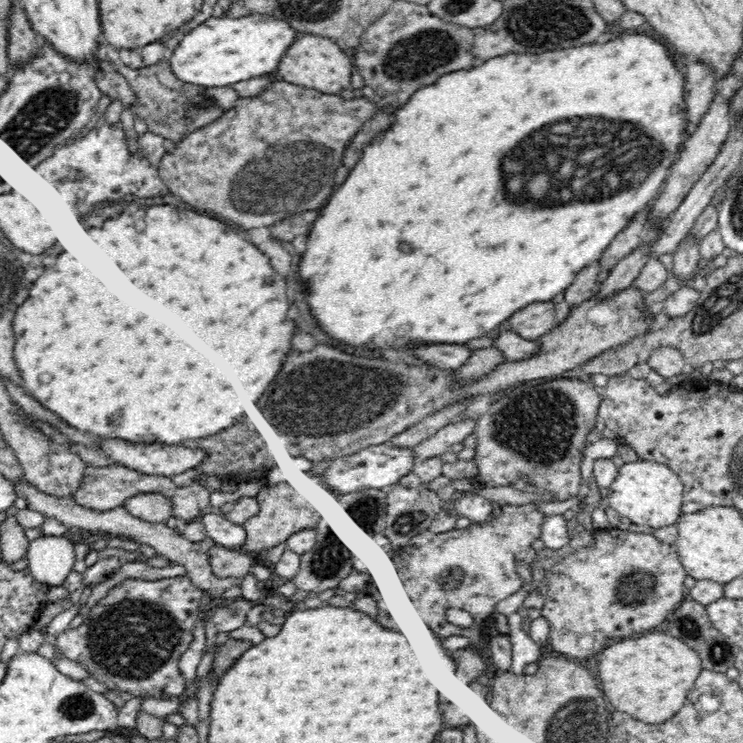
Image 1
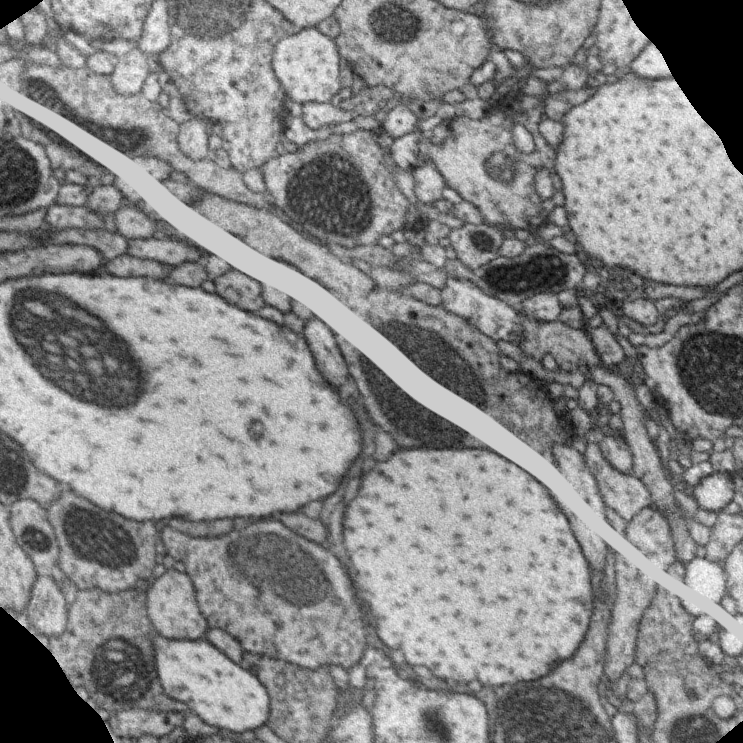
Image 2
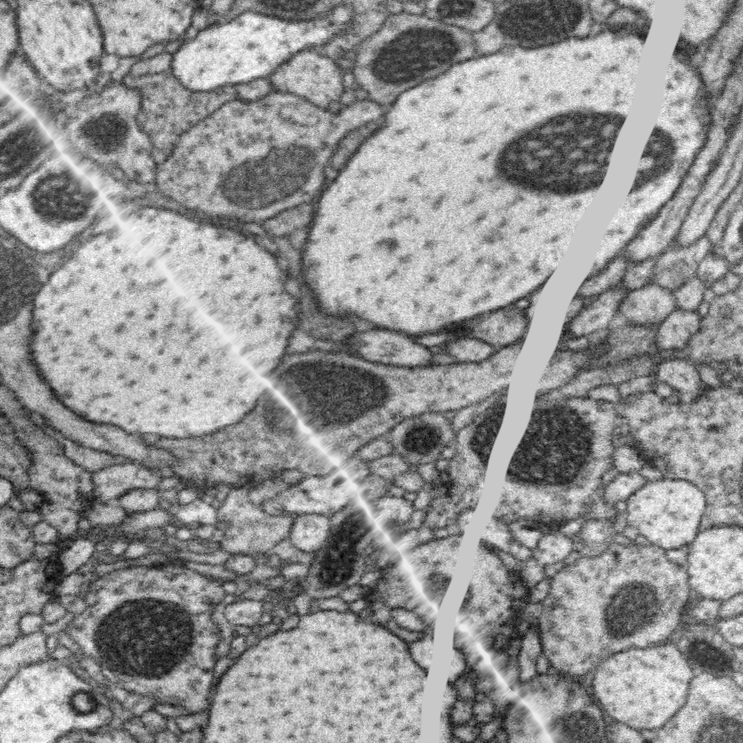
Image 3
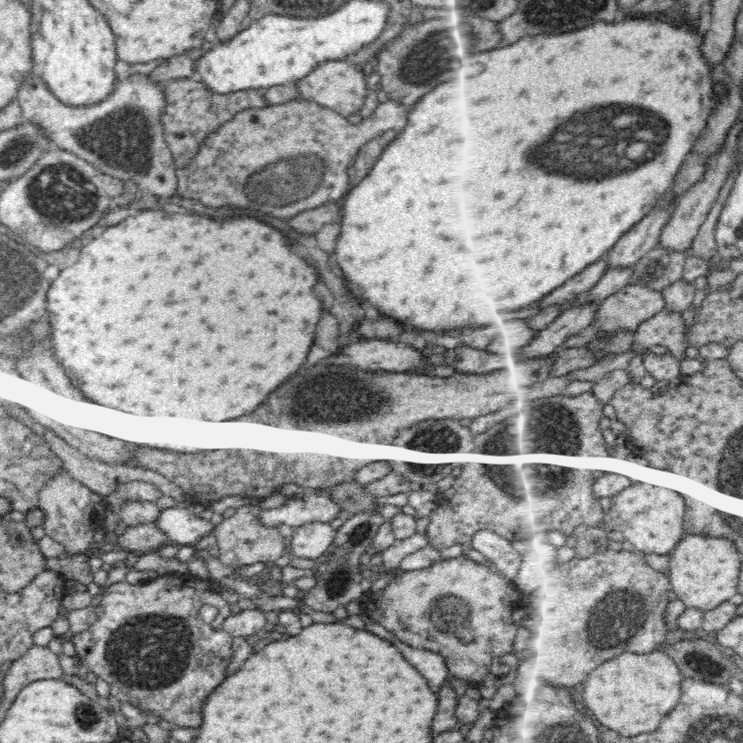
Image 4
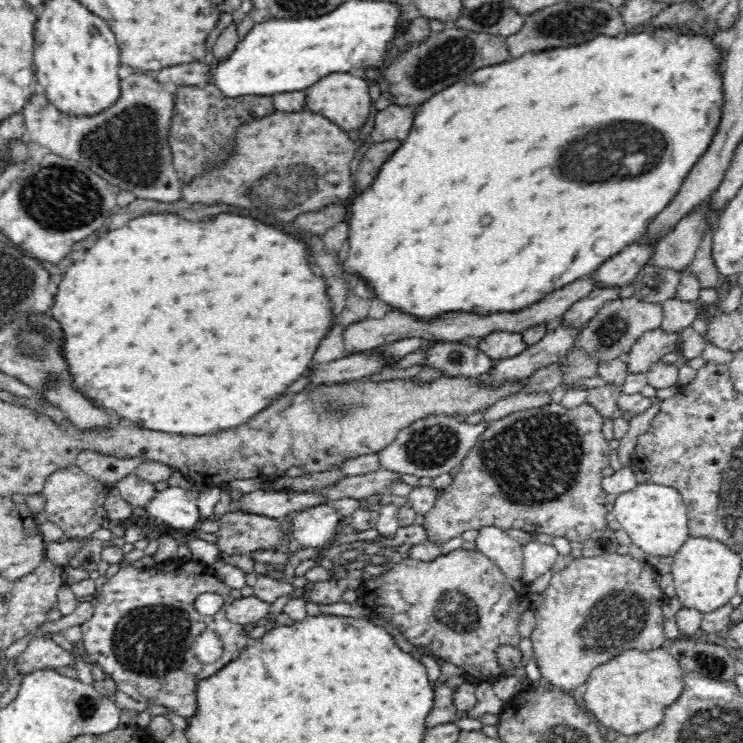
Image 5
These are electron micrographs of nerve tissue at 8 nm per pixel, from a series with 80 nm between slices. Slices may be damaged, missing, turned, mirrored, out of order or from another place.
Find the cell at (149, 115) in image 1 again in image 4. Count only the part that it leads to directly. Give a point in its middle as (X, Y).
(193, 113)

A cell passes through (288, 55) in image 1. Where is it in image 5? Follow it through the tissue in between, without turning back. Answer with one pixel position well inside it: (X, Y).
(346, 101)

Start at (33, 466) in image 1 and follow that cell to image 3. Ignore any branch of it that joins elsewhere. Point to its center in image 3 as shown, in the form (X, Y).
(68, 488)

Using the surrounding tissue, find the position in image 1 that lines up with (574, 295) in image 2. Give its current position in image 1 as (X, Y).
(291, 573)

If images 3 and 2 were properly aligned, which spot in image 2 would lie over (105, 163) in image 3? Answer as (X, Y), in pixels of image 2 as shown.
(376, 702)

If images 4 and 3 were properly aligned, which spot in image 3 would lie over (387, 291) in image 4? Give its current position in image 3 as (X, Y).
(370, 285)

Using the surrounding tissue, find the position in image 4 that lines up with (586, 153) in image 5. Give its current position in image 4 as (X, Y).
(587, 139)

